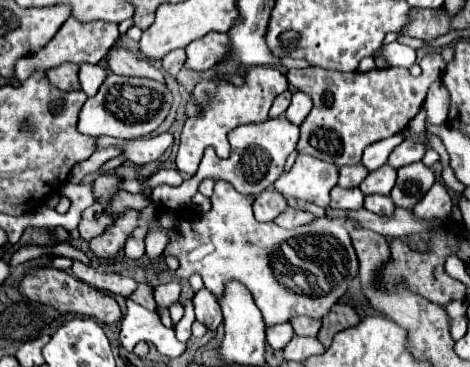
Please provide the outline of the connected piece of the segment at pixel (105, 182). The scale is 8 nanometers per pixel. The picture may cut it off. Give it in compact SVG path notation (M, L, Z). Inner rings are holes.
M99 176L99 178L95 180L95 194L99 196L97 204L101 204L103 208L109 206L111 198L119 192L119 188L117 188L119 182L121 182L121 180L115 178L115 176Z

